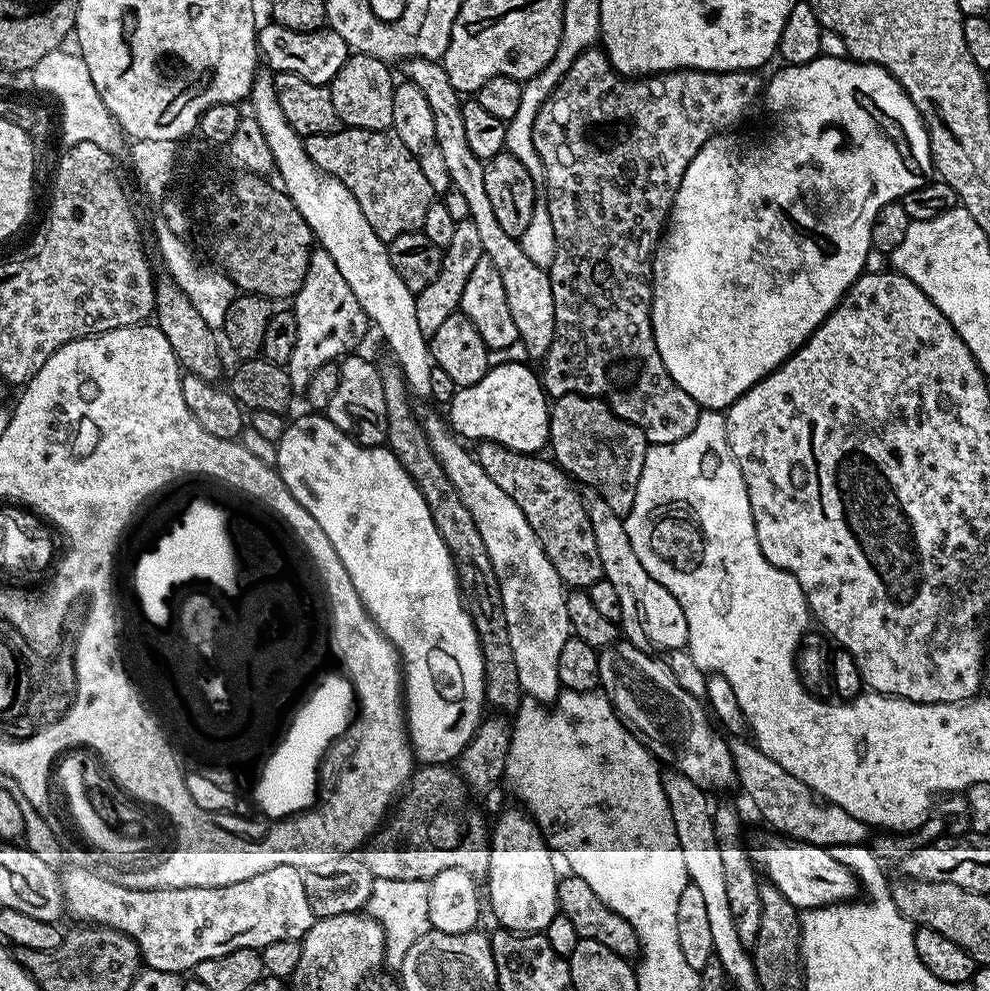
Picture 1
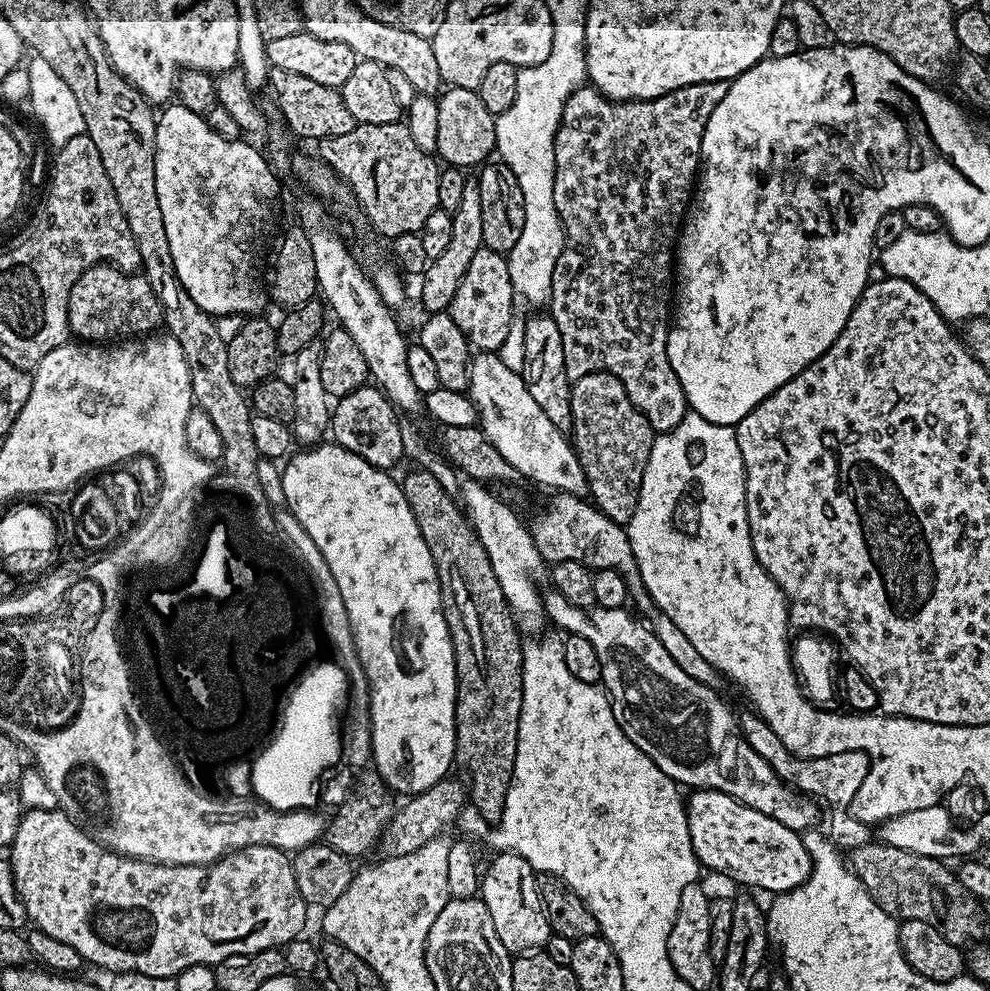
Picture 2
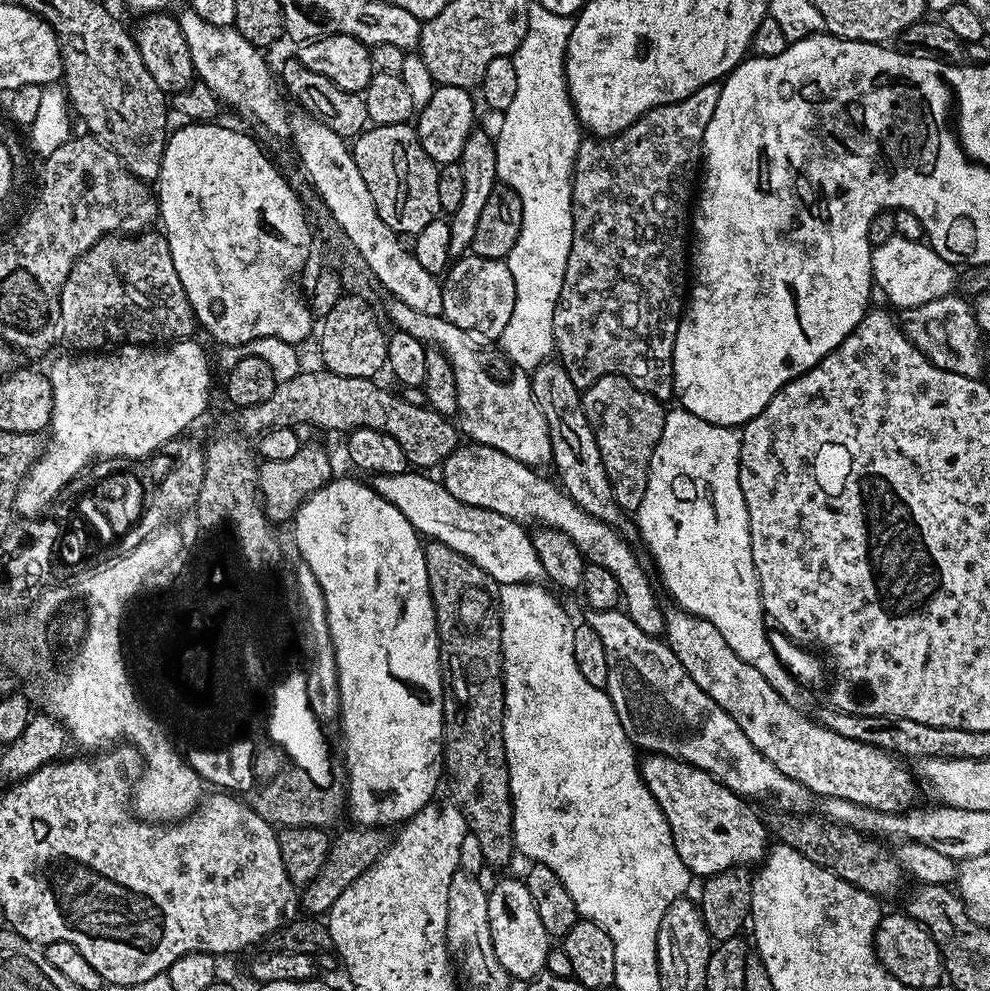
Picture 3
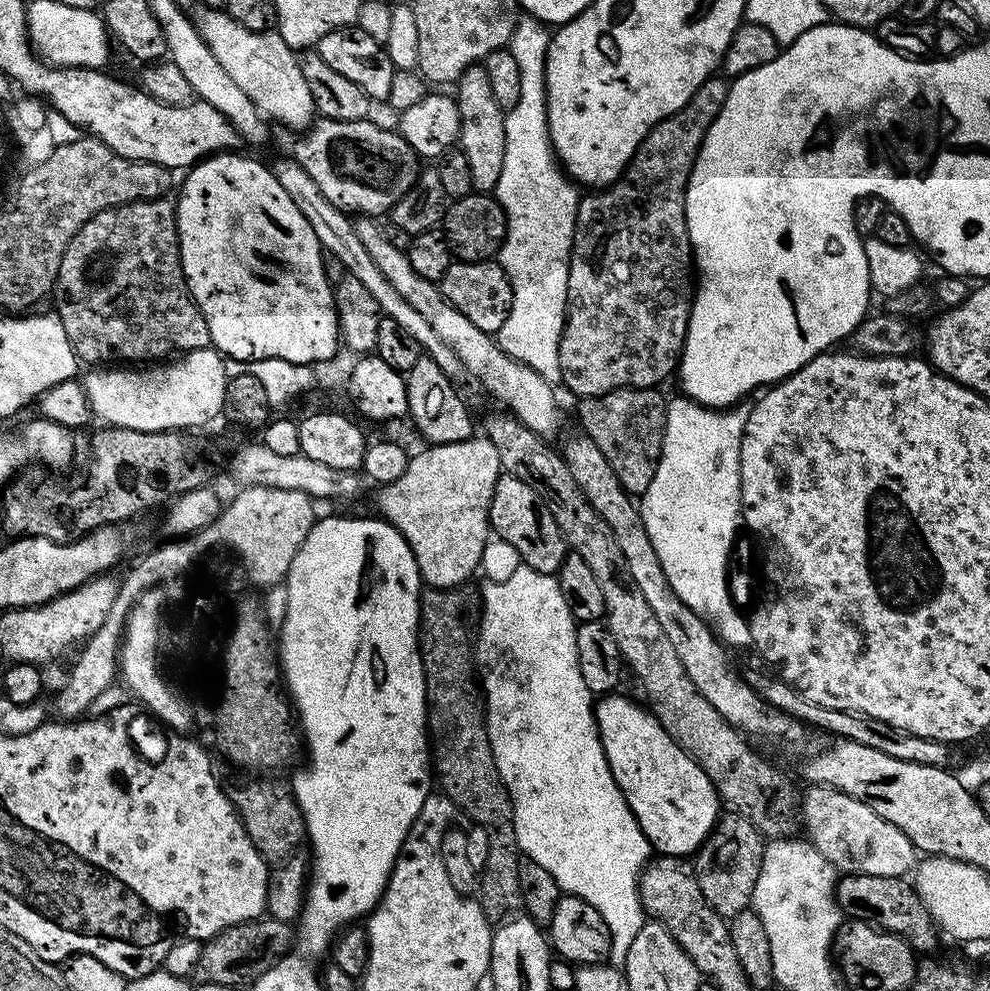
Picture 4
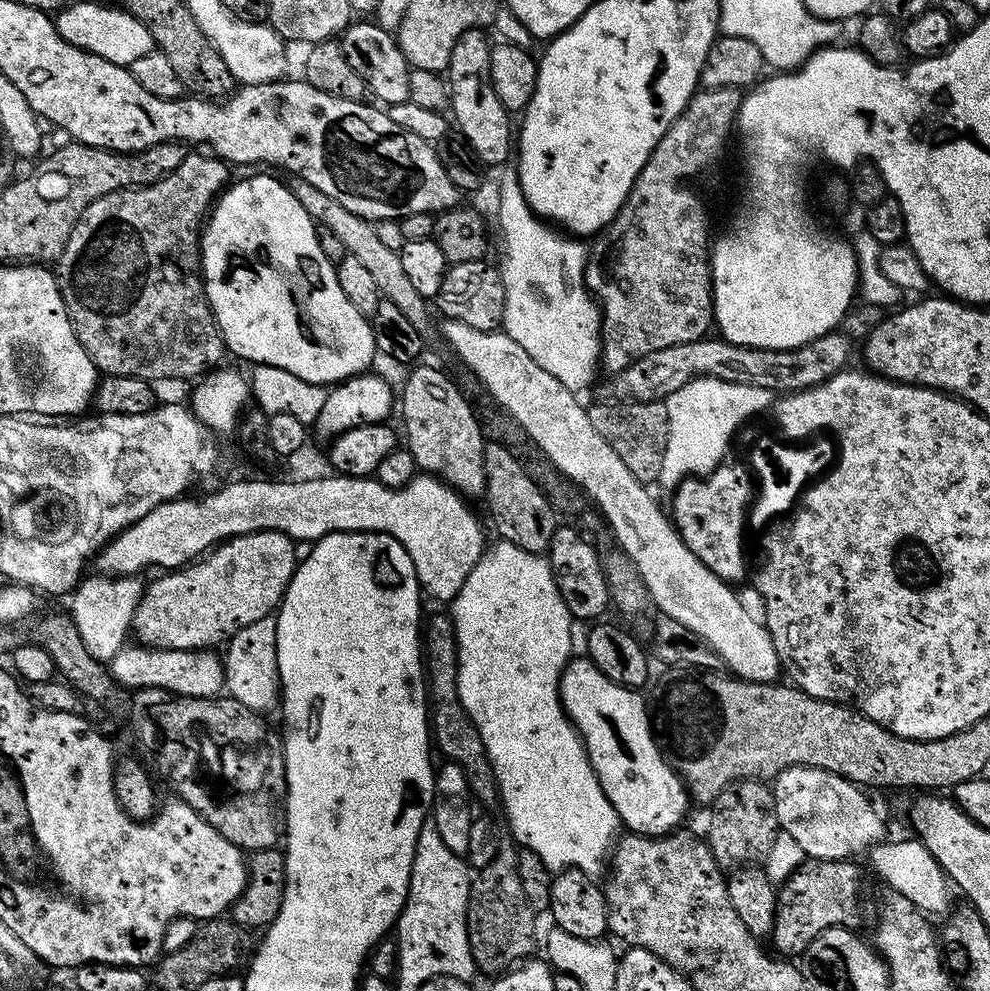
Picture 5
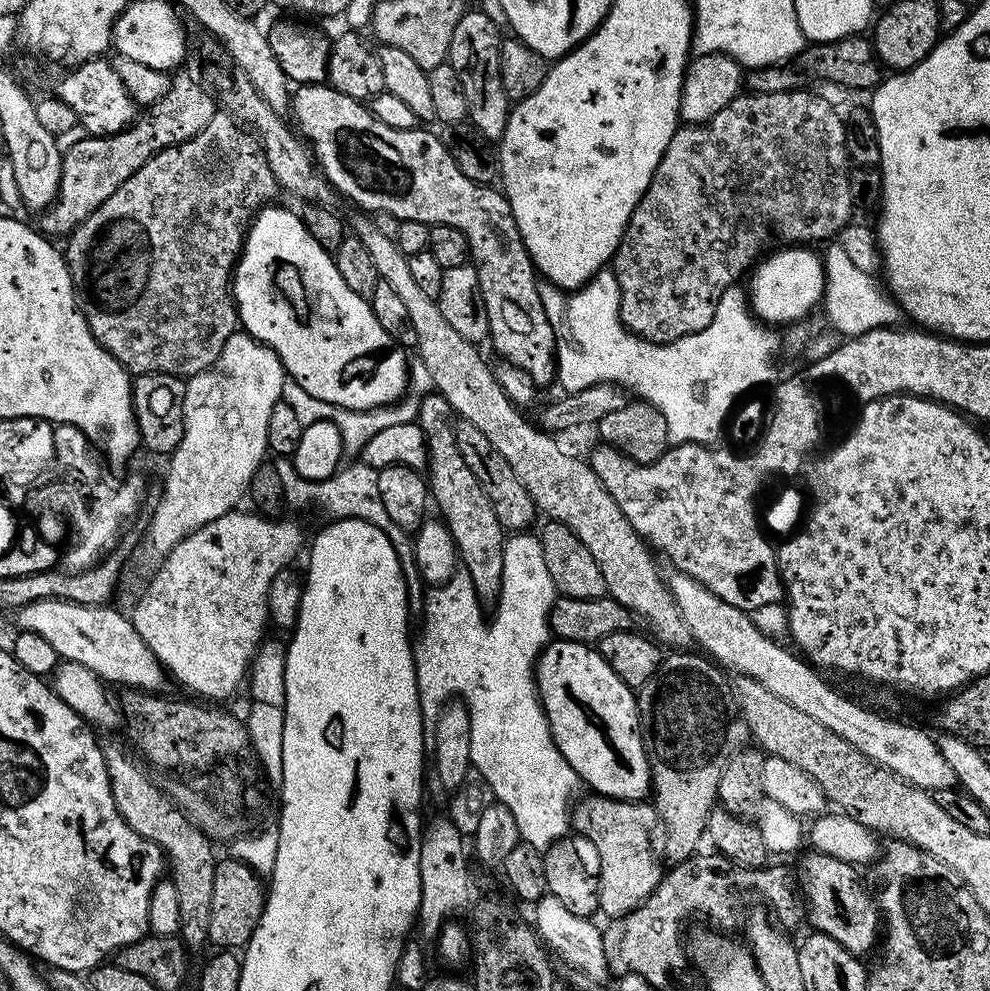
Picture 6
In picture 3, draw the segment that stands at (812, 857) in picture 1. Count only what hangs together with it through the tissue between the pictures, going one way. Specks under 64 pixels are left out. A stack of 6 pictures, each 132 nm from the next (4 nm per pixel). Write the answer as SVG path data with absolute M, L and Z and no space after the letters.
M648 754L639 761L639 765L640 777L648 784L650 794L654 794L658 806L662 806L666 822L670 822L678 858L682 858L693 877L707 878L719 872L726 872L729 868L740 865L756 866L763 861L770 847L770 833L762 816L760 820L759 814L748 805L751 803L745 802L706 770L675 760L672 756Z

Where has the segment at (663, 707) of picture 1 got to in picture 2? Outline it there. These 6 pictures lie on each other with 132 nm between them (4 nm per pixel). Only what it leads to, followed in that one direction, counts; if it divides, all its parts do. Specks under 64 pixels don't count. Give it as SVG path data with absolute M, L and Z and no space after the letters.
M555 590L545 591L542 599L544 602L544 612L549 621L553 620L558 627L565 628L563 630L565 633L586 638L586 642L590 642L590 646L594 646L594 650L598 650L598 662L602 662L602 674L600 675L602 687L608 693L608 699L612 701L614 718L618 722L618 726L622 726L626 738L630 738L630 742L634 742L634 746L638 746L638 750L642 750L647 754L671 780L676 781L677 785L683 786L685 789L688 787L688 790L713 788L722 794L730 794L735 800L741 800L746 806L750 806L754 810L758 810L762 814L782 822L782 826L790 826L795 832L803 833L817 823L816 808L814 806L816 804L807 795L793 790L776 776L770 765L751 749L750 743L747 742L740 732L740 726L737 723L737 713L735 711L731 712L724 705L723 698L719 696L721 693L715 688L707 688L702 682L694 682L694 678L690 678L690 674L686 674L686 670L682 670L682 666L678 666L678 662L674 662L674 658L670 658L670 654L666 654L666 646L662 646L662 642L658 642L658 638L652 633L652 629L648 627L647 623L641 622L631 611L628 613L628 610L624 608L579 608L570 602L566 602L566 598L562 598L562 594Z

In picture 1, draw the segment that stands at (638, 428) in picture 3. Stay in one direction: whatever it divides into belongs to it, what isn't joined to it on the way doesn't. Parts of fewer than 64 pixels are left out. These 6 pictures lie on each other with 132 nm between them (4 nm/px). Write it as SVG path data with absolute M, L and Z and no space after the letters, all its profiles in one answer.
M571 392L551 401L548 444L552 448L551 459L573 481L600 495L616 515L626 517L630 514L638 478L642 478L642 466L650 447L646 434L642 434L638 426L618 418L612 407L599 396L579 396L577 392Z

